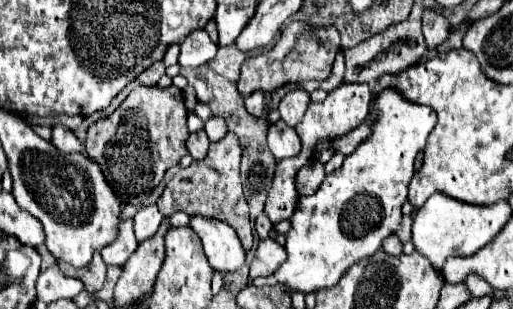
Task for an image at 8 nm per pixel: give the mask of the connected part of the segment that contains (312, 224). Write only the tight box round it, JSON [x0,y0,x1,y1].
[252,88,436,292]

